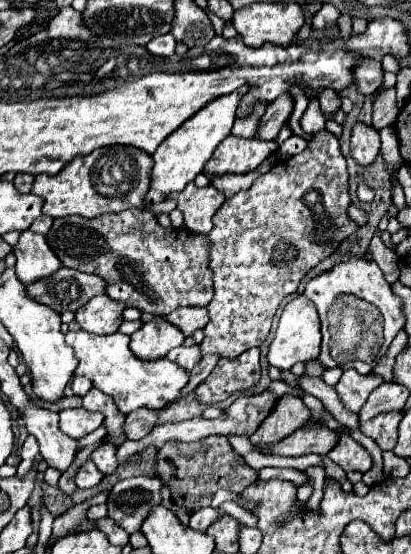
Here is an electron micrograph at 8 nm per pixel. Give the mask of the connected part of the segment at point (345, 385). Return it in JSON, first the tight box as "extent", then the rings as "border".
{"extent":[335,370,383,414],"border":[[[345,370],[339,384],[335,386],[335,390],[337,390],[343,406],[349,412],[359,414],[359,410],[367,402],[367,396],[375,390],[375,386],[379,386],[379,382],[383,382],[381,376],[375,376],[375,374],[363,376],[357,370]]]}

